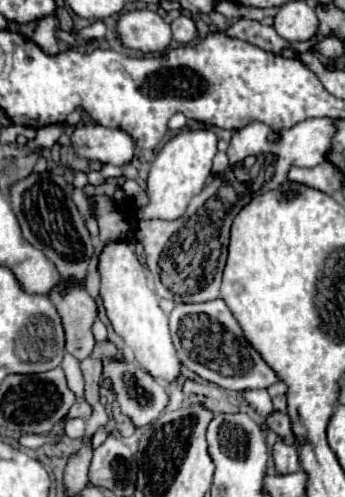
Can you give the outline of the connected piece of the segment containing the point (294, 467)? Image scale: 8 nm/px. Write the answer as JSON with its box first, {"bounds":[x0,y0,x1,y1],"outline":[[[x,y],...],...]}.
{"bounds":[273,441,301,473],"outline":[[[279,441],[275,447],[273,447],[273,461],[275,461],[275,467],[279,473],[295,473],[301,469],[301,463],[299,463],[299,451],[293,447],[293,445],[287,445],[283,441]]]}

